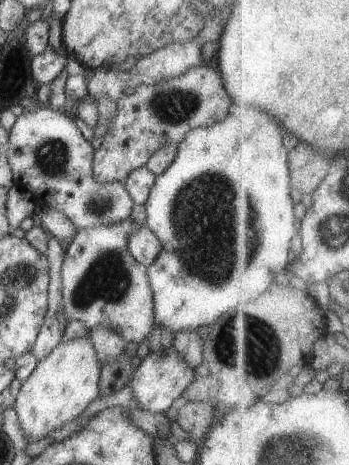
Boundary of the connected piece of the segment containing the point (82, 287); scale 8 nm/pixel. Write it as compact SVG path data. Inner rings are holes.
M132 218L122 220L118 224L108 226L97 226L96 228L78 229L70 246L66 248L64 262L62 262L62 312L66 320L78 320L86 326L88 332L92 332L98 326L112 328L122 336L124 342L140 344L149 338L154 327L154 304L152 304L152 293L146 267L141 266L130 256L128 252L128 240L139 227Z

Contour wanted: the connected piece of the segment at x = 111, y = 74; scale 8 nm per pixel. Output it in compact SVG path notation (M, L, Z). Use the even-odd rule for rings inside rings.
M86 68L83 76L86 76L87 93L96 100L101 96L108 96L111 101L115 102L133 91L135 87L128 82L128 72L114 69L93 71Z

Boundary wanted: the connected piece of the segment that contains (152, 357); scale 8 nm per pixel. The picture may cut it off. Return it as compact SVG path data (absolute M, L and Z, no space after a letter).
M168 348L166 352L150 352L132 376L130 388L134 390L136 404L146 410L154 413L163 413L168 410L172 403L184 395L194 378L195 370L192 370L184 360L178 358L178 352L174 348Z

